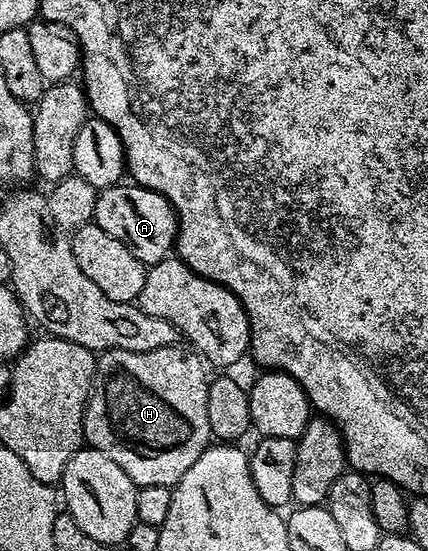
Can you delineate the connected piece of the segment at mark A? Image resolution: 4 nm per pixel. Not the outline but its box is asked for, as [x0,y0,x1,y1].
[93,186,177,263]

